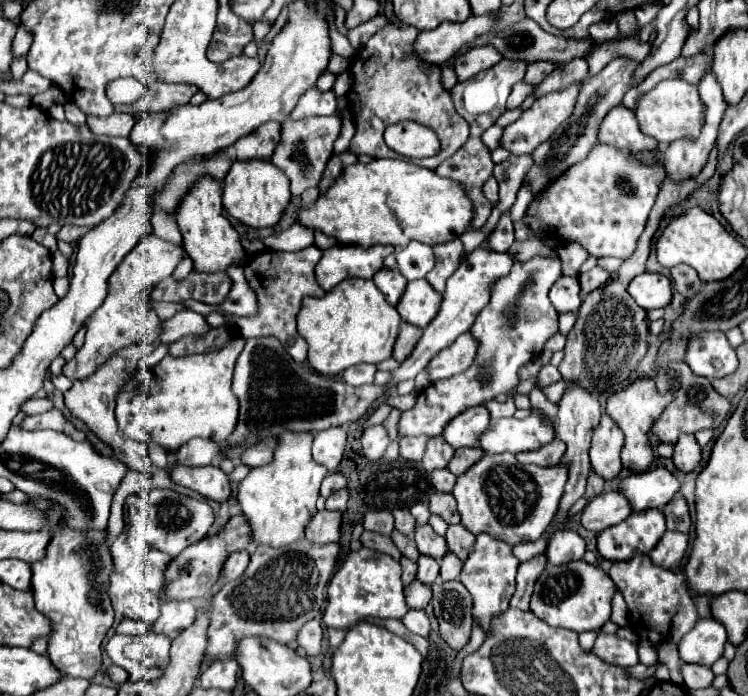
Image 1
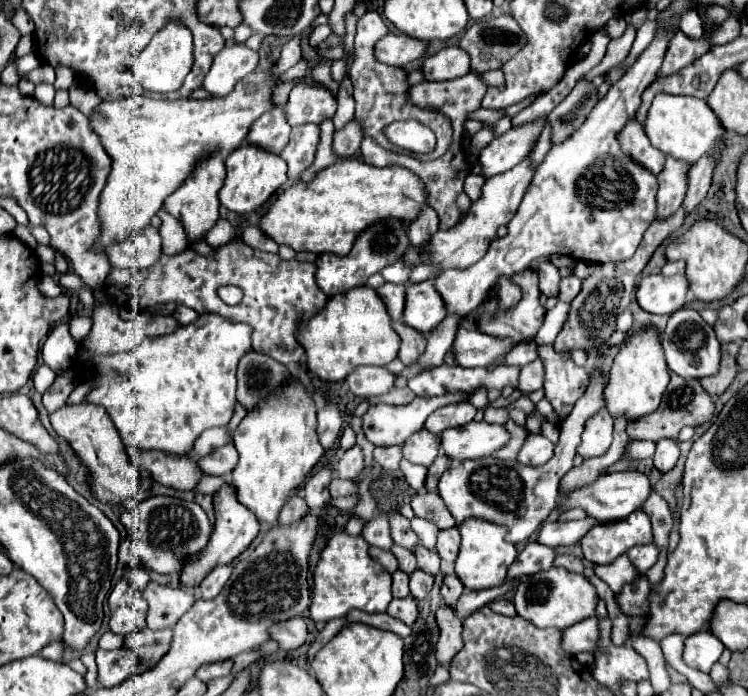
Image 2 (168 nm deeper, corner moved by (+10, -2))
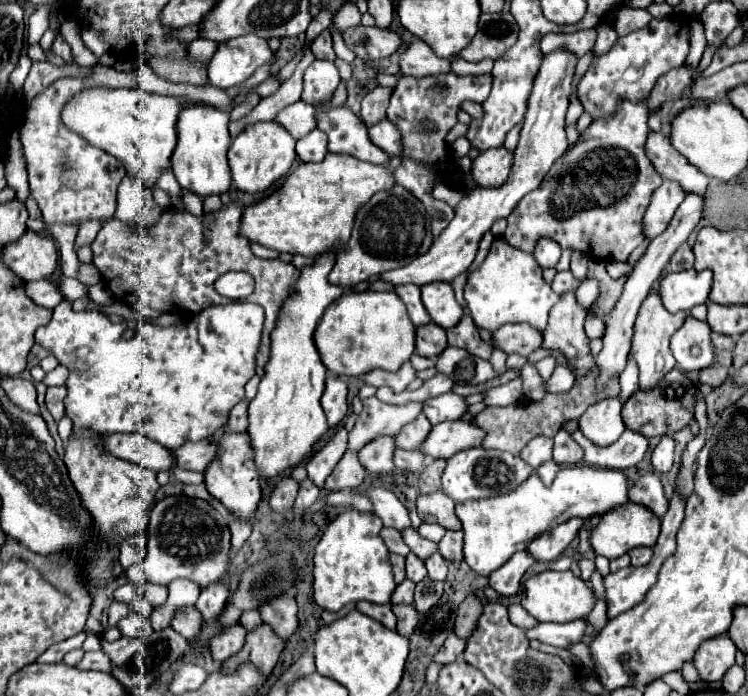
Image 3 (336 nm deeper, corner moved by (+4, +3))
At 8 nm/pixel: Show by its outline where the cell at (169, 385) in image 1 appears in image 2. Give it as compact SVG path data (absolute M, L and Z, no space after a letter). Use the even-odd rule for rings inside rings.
M200 316L194 324L188 324L188 326L182 326L178 328L176 332L168 334L168 336L162 336L162 338L156 338L156 340L144 340L134 352L128 352L128 354L110 354L110 356L100 356L100 358L94 358L90 364L88 364L88 372L96 372L98 378L96 378L96 388L86 396L86 402L92 402L92 404L100 404L106 408L110 420L114 422L114 426L118 428L122 440L126 446L136 446L136 448L142 448L142 450L162 450L162 452L168 452L168 454L188 454L194 440L208 428L216 428L216 426L226 426L234 414L234 404L236 404L236 398L234 398L234 392L236 392L236 366L238 366L238 360L244 356L244 352L250 350L250 326L246 324L230 324L226 320L222 320L220 316Z

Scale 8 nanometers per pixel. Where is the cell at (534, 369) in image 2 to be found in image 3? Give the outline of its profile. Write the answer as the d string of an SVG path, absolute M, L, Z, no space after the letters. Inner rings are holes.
M516 377L504 385L498 385L498 387L490 387L486 389L484 393L484 405L486 407L494 407L494 405L510 405L510 403L516 403L520 397L522 397L522 379Z

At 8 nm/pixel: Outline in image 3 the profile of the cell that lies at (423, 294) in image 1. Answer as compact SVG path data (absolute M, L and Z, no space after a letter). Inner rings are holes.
M450 283L424 285L422 287L422 303L430 311L432 321L440 323L440 327L444 327L444 329L454 327L464 315L462 305L456 301Z

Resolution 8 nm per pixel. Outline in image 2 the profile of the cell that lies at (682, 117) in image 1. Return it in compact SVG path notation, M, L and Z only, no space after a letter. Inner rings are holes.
M656 94L646 122L644 132L650 138L652 146L662 150L664 154L670 154L680 160L696 162L700 156L704 156L708 150L720 150L718 142L724 140L724 132L720 120L714 116L714 112L708 108L706 100L690 98L690 96L672 96L672 94Z

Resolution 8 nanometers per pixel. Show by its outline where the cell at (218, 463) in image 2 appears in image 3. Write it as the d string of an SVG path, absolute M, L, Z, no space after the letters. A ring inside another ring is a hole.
M202 439L200 443L184 443L184 447L176 449L174 461L176 467L180 469L190 469L190 471L204 471L206 465L216 457L216 441Z

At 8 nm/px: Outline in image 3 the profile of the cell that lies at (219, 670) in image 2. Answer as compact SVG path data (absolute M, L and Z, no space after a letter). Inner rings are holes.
M234 623L228 629L220 631L220 635L214 635L214 639L210 641L210 651L212 657L220 663L224 663L228 657L236 655L242 647L244 647L244 637L246 637L246 629L242 627L242 623Z

